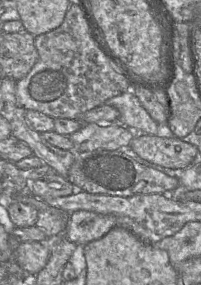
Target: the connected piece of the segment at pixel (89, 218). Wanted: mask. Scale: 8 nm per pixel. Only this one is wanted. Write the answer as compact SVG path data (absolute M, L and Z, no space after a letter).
M78 210L69 214L64 236L77 246L84 246L102 238L116 225L116 218L112 215Z

